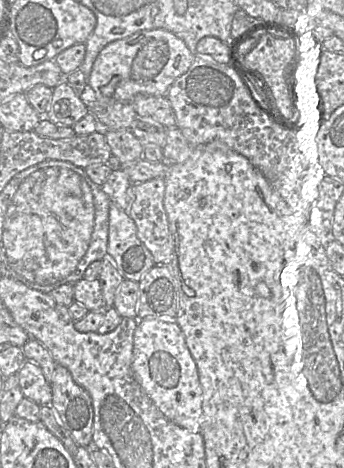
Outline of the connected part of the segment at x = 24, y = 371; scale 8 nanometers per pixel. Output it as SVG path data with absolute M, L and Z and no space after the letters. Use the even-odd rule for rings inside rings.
M25 361L16 375L25 398L34 401L40 406L51 405L51 384L45 378L38 364L32 361Z

